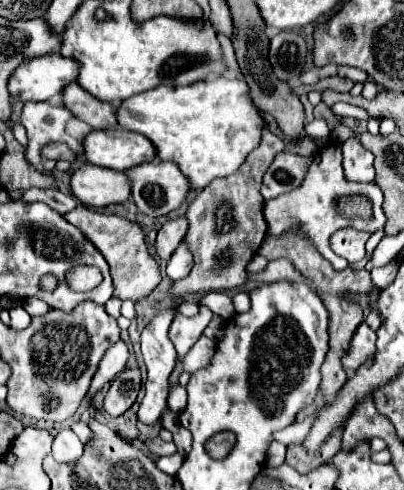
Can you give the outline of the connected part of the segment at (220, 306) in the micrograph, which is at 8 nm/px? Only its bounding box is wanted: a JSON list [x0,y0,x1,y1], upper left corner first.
[198,292,231,318]

